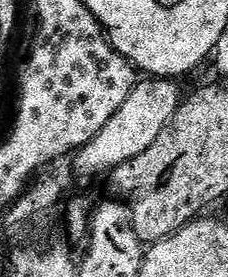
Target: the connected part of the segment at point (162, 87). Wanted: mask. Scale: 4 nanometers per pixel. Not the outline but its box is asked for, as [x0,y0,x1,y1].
[72,79,183,177]

